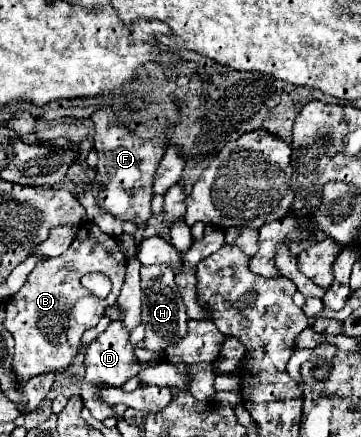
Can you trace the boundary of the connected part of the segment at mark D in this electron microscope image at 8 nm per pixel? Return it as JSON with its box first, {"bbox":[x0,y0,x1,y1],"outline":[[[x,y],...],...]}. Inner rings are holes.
{"bbox":[82,321,140,421],"outline":[[[112,321],[108,325],[108,329],[104,333],[100,333],[88,347],[86,351],[86,359],[84,359],[84,367],[86,367],[86,375],[84,375],[84,381],[82,381],[82,399],[84,399],[84,405],[90,409],[90,413],[104,421],[108,417],[116,417],[118,421],[122,421],[124,417],[122,415],[116,415],[112,411],[110,405],[106,405],[102,399],[100,399],[100,387],[104,385],[110,386],[122,386],[130,377],[138,375],[140,371],[140,365],[138,365],[138,359],[134,355],[134,347],[130,345],[130,331],[126,329],[126,325],[122,321]]]}

